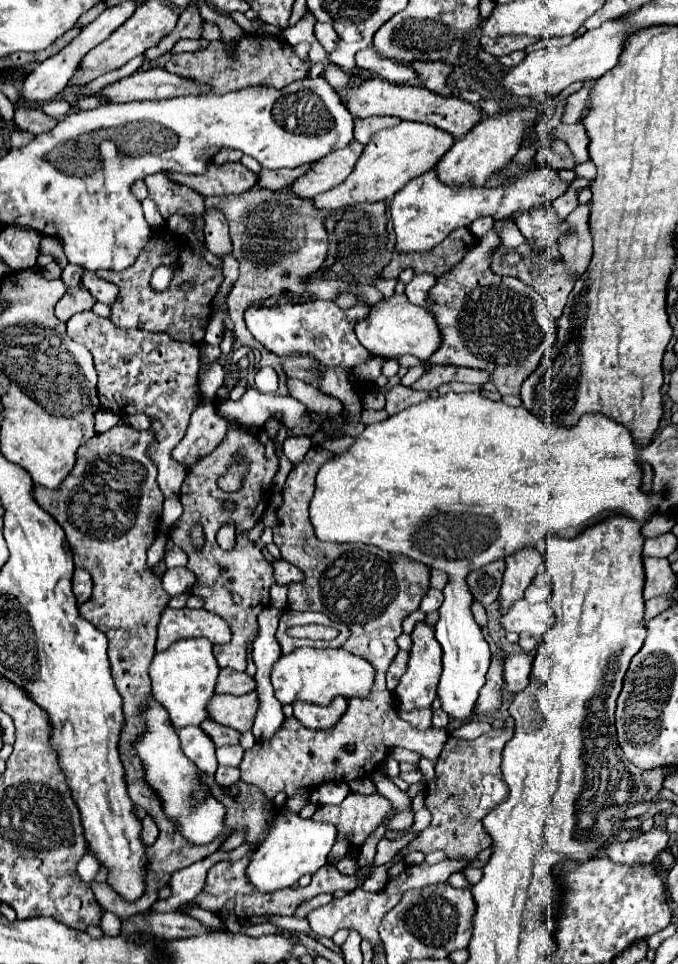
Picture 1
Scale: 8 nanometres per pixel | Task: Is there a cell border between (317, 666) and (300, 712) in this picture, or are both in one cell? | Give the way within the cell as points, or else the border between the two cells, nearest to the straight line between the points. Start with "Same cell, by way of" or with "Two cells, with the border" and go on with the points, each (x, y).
Two cells, with the border (292, 704), (302, 701), (325, 706), (330, 704), (339, 695), (345, 696), (347, 699)

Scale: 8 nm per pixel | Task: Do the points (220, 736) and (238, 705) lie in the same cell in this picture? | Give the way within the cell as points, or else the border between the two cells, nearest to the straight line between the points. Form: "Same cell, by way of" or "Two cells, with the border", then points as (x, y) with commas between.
Two cells, with the border (209, 719), (213, 720), (214, 722), (217, 722), (218, 724), (221, 724), (222, 726), (229, 726), (230, 728), (233, 728), (235, 731), (241, 733)

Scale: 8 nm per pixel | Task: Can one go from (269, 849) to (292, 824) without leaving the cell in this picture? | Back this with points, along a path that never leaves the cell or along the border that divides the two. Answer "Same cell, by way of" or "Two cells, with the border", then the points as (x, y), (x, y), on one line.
Same cell, by way of (280, 834)

